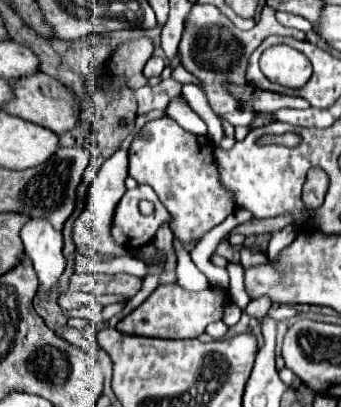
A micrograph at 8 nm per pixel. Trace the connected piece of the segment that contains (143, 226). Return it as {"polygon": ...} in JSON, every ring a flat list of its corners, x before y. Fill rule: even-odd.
{"polygon":[[135,186,127,190,113,214,113,234,115,242,125,248,141,248,151,242,161,222,169,220,169,212,159,202,157,194,149,186],[139,200,151,200,155,204,155,212,151,216,143,216,137,208]]}

